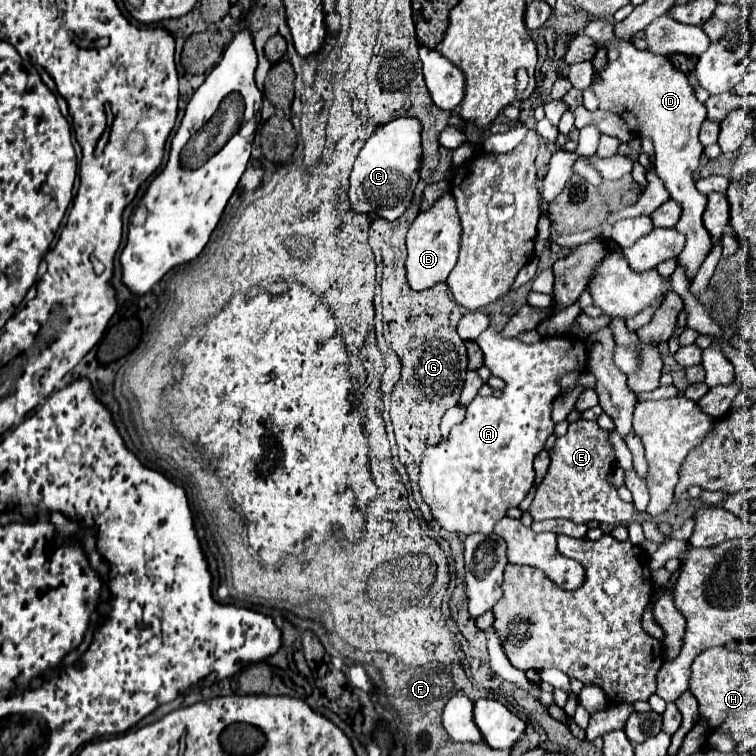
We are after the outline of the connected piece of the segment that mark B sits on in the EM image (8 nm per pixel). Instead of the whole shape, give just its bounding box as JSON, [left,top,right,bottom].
[406,192,462,290]

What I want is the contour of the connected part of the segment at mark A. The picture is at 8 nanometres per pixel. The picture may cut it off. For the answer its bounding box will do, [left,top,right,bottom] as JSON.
[420,328,588,534]

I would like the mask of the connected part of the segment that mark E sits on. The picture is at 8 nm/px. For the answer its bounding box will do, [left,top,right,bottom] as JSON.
[528,418,634,524]

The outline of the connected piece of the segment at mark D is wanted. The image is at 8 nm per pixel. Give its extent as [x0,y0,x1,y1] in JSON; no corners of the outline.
[584,20,712,280]

